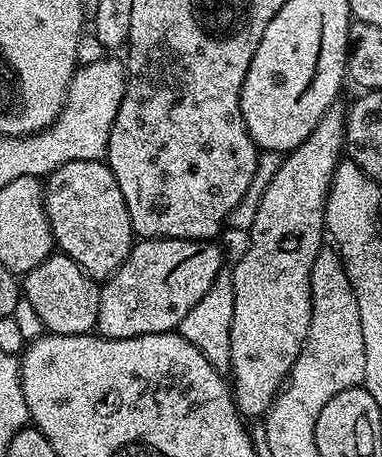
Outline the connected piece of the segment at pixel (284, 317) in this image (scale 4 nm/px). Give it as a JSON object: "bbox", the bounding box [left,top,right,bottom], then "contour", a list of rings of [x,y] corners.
{"bbox":[229,100,349,418],"contour":[[[335,100],[334,103],[327,108],[325,115],[321,115],[321,119],[317,119],[317,127],[313,127],[313,131],[304,141],[292,149],[290,153],[282,158],[283,161],[275,169],[275,174],[267,181],[267,186],[263,189],[263,194],[259,197],[259,206],[255,209],[255,218],[249,223],[251,234],[251,242],[249,243],[249,251],[245,252],[242,259],[234,262],[233,272],[231,273],[232,287],[235,292],[233,299],[232,325],[229,331],[229,343],[231,344],[231,366],[230,376],[235,376],[233,380],[233,396],[235,398],[235,407],[239,410],[244,418],[250,417],[262,418],[268,412],[275,402],[277,394],[283,389],[285,382],[291,374],[291,369],[298,358],[299,352],[302,351],[305,343],[306,335],[310,331],[311,319],[311,295],[310,295],[310,272],[313,268],[313,261],[317,258],[319,249],[325,245],[325,226],[323,223],[323,212],[325,211],[325,203],[327,202],[327,193],[331,189],[331,180],[335,174],[341,158],[345,153],[345,142],[347,141],[347,130],[349,128],[348,110],[343,110],[342,100]]]}

